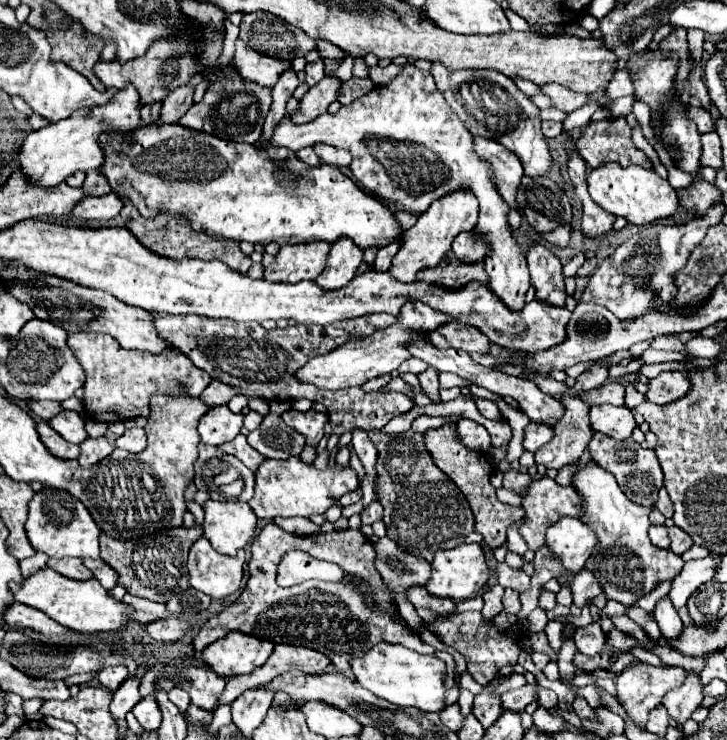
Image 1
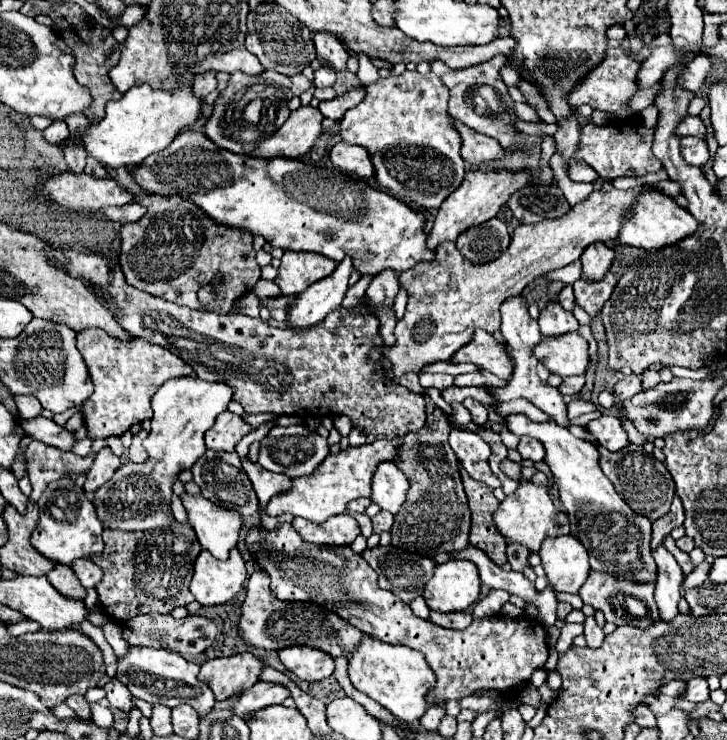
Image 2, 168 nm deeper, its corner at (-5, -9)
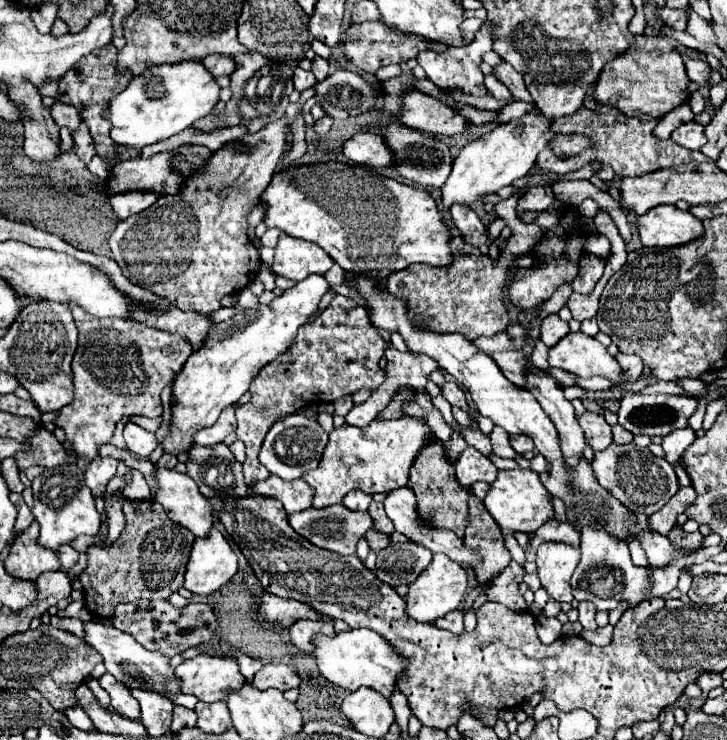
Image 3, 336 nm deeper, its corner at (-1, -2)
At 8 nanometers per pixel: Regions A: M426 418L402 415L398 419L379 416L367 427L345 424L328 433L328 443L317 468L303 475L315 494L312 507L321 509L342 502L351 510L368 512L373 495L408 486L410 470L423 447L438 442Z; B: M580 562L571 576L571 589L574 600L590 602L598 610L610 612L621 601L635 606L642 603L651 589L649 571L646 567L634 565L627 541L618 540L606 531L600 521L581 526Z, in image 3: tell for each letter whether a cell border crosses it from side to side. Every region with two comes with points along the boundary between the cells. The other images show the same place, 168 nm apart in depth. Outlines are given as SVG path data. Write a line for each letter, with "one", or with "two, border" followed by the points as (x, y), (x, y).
A: two, border (372, 496), (363, 490), (354, 489), (342, 501)
B: one

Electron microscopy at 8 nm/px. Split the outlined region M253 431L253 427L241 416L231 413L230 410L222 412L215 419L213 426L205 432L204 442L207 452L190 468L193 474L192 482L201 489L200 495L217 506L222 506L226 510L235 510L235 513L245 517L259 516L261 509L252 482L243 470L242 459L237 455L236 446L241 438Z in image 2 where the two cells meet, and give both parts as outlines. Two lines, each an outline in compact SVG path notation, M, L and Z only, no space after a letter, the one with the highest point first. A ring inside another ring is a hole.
M226 410L217 416L215 423L204 435L207 449L215 451L236 451L239 440L254 429L241 416Z
M207 449L205 455L190 468L193 476L192 482L201 489L200 495L214 502L217 506L222 506L226 510L235 510L235 513L243 516L259 516L260 505L256 498L255 489L252 482L243 470L242 459L236 451L215 451Z

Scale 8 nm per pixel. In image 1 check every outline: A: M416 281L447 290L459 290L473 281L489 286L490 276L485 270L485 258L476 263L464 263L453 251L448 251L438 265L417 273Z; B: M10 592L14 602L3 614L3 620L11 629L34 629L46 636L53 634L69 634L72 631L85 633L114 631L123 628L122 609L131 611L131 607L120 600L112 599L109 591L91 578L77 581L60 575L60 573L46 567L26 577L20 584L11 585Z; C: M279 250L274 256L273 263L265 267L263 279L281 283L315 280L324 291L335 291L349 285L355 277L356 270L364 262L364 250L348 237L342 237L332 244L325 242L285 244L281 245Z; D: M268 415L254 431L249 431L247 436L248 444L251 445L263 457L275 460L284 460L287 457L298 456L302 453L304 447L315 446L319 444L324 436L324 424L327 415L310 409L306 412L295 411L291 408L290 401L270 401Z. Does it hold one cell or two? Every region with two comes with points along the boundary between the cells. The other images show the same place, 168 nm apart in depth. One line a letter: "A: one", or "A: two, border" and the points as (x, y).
A: one
B: two, border (15, 601), (37, 608), (58, 623), (72, 630)
C: two, border (331, 244), (324, 267), (315, 277), (315, 280)
D: two, border (291, 408), (281, 418), (288, 425), (295, 428), (303, 436), (307, 444)

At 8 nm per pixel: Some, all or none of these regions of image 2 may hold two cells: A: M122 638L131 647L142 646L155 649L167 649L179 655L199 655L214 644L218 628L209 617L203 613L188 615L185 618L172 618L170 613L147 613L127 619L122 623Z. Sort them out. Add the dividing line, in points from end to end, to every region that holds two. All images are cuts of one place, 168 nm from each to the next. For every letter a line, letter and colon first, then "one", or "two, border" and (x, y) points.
A: one

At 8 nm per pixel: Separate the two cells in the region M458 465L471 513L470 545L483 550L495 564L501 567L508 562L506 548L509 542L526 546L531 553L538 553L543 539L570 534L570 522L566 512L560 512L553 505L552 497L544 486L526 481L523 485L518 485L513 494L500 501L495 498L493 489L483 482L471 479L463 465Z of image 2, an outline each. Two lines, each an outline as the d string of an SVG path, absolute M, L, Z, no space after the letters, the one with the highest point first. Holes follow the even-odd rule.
M460 463L458 465L471 513L470 545L483 550L492 562L501 567L508 562L506 548L509 542L499 532L493 521L500 500L495 498L493 489L483 482L471 479L463 469L463 465Z
M526 481L517 490L500 501L493 521L503 537L510 543L526 546L531 553L538 553L543 539L570 534L570 522L566 512L560 512L553 505L552 497L544 486Z

